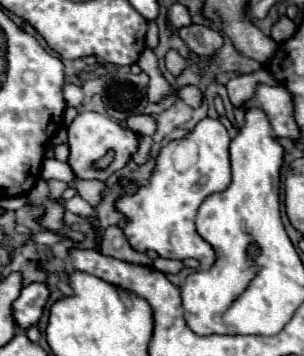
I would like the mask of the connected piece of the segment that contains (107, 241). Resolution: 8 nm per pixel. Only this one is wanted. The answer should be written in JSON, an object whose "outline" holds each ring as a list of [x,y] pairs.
{"outline":[[[107,227],[101,233],[101,243],[97,247],[99,253],[103,255],[111,255],[115,259],[127,261],[127,263],[135,263],[135,265],[151,265],[151,259],[145,253],[137,253],[135,249],[129,247],[123,231],[119,227]]]}

